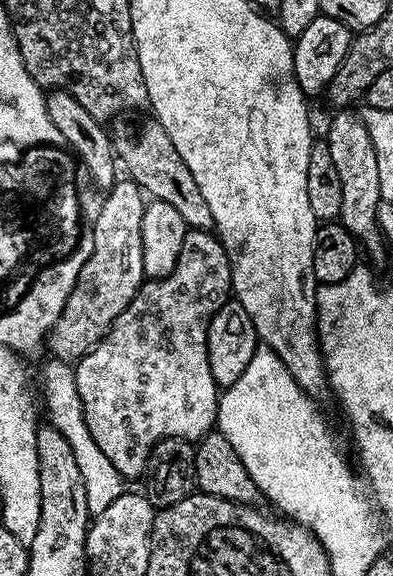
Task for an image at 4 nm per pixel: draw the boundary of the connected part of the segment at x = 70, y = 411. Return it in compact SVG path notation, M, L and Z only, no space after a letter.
M50 359L42 369L42 393L46 396L46 409L50 412L49 424L58 429L60 435L64 435L64 439L68 439L68 447L72 447L72 455L76 455L80 475L84 475L84 491L88 491L88 507L91 514L97 515L103 513L111 503L116 503L116 499L124 491L124 478L118 474L116 467L112 467L112 463L108 463L104 451L96 447L92 435L88 435L74 370L73 364Z

